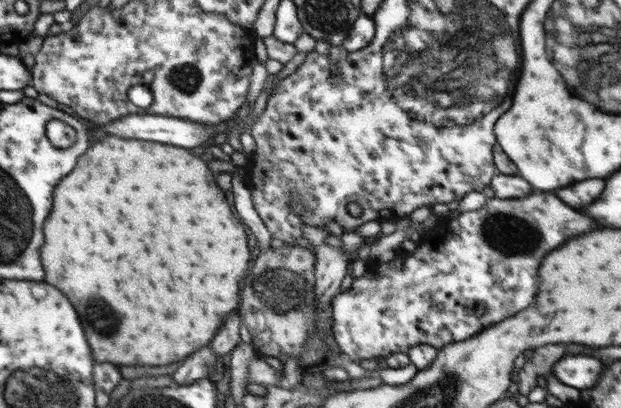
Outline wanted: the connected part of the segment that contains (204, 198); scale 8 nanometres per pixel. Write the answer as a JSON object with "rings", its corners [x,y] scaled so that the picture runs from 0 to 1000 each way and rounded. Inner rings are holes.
{"rings":[[[164,336],[148,355],[145,375],[126,395],[126,414],[93,453],[93,473],[87,473],[87,532],[81,532],[81,551],[74,551],[74,610],[68,610],[68,640],[74,640],[74,694],[93,699],[100,718],[126,748],[126,767],[132,767],[132,787],[138,787],[138,816],[145,816],[145,846],[151,846],[151,875],[161,890],[196,895],[267,895],[280,885],[296,885],[303,870],[335,846],[357,787],[367,767],[383,752],[386,738],[386,684],[399,664],[403,610],[396,596],[396,571],[386,556],[386,542],[370,517],[361,468],[351,463],[345,429],[332,409],[332,400],[312,385],[303,365],[225,346],[225,341],[193,341],[193,336]]]}

